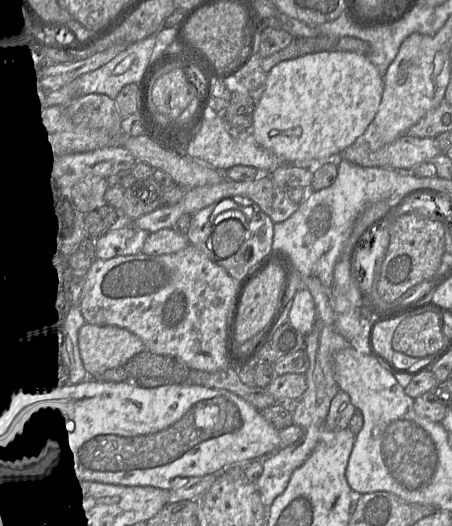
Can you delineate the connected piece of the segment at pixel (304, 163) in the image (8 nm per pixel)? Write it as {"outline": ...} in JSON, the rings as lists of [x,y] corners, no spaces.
{"outline":[[[323,51],[306,54],[290,60],[284,60],[276,64],[267,73],[265,90],[260,100],[256,103],[253,111],[251,134],[259,146],[272,152],[283,163],[288,163],[300,168],[307,168],[312,171],[317,165],[328,163],[327,159],[329,157],[339,155],[344,149],[354,144],[355,141],[365,133],[378,112],[383,90],[384,78],[365,55],[348,51]]]}

